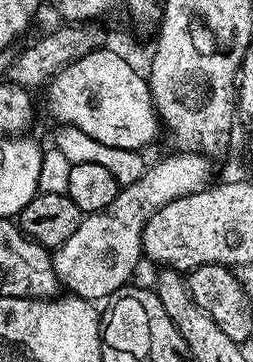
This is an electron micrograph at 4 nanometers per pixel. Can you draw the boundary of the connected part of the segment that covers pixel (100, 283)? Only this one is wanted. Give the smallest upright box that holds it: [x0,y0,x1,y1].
[52,151,210,302]

